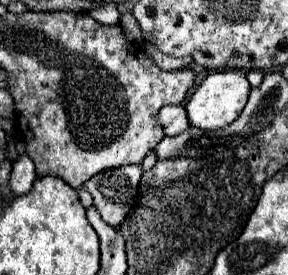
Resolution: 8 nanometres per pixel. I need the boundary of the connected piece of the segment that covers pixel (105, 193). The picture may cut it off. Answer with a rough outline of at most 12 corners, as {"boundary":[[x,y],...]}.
{"boundary":[[141,166],[99,172],[83,184],[119,228],[137,198]]}

